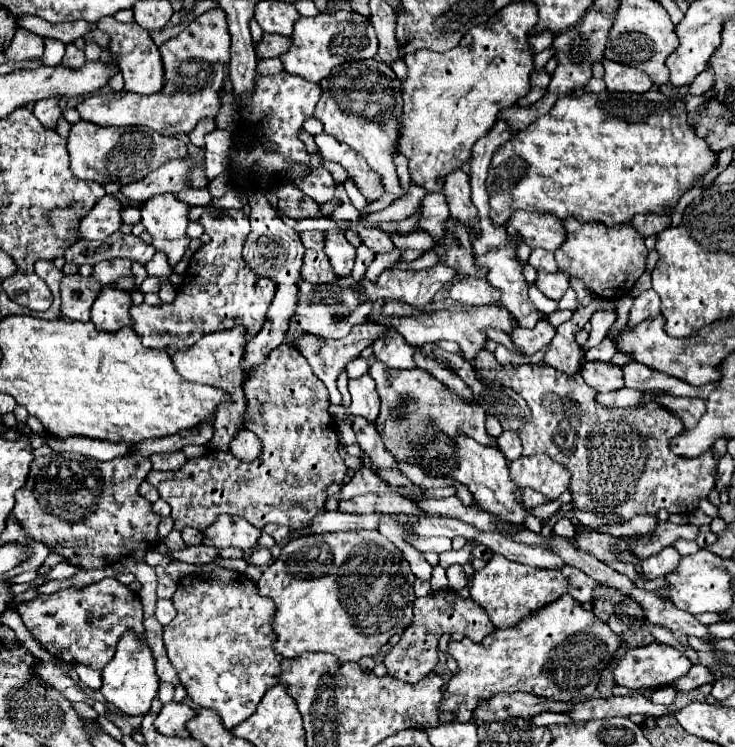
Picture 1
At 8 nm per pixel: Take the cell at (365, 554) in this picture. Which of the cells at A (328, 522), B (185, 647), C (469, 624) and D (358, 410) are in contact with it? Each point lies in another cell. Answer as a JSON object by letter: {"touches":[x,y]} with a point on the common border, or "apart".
{"A":{"touches":[332,531]},"B":{"touches":[271,620]},"C":{"touches":[412,611]},"D":"apart"}

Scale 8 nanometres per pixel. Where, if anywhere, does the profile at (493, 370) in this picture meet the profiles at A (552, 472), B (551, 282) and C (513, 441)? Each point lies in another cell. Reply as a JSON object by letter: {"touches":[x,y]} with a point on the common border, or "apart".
{"A":{"touches":[555,461]},"B":"apart","C":{"touches":[520,442]}}

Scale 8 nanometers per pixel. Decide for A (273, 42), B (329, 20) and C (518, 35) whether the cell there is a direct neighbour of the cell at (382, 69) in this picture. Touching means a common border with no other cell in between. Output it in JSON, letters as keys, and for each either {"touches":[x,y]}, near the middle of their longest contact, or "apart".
{"A":"apart","B":{"touches":[346,61]},"C":{"touches":[399,116]}}

